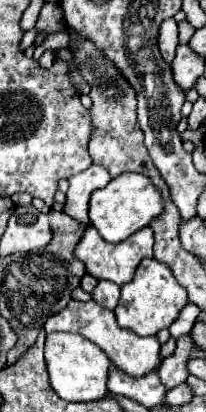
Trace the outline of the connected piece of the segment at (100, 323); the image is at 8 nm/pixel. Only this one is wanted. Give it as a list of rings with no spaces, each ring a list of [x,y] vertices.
[[[72,299],[60,313],[52,315],[46,321],[44,329],[46,329],[46,333],[72,331],[72,333],[80,333],[80,335],[88,337],[92,343],[96,343],[108,355],[108,359],[118,369],[122,369],[130,377],[144,377],[144,373],[156,371],[160,367],[160,343],[158,343],[158,339],[156,337],[140,337],[130,329],[120,329],[116,323],[114,311],[106,309],[104,305],[98,305],[94,299],[88,303]]]

